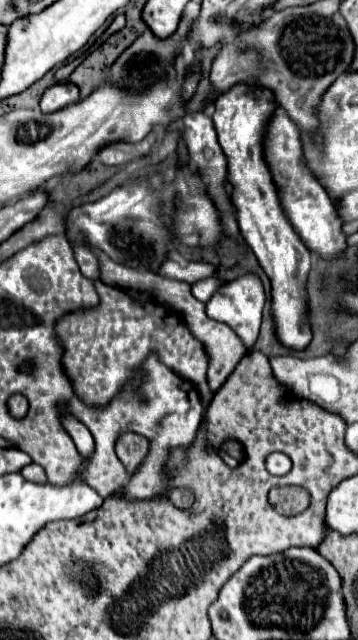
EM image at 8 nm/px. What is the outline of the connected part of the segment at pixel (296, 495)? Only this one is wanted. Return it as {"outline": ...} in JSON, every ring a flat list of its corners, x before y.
{"outline":[[278,486,278,488,272,488,268,496,268,502,272,504,272,508,276,508,276,512,284,516,294,516,306,510,308,506,306,500,308,500,308,492,298,486]]}

